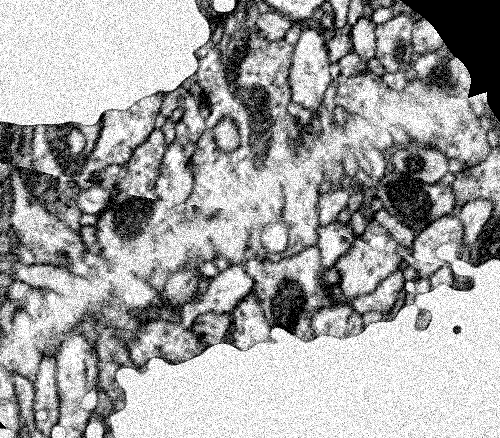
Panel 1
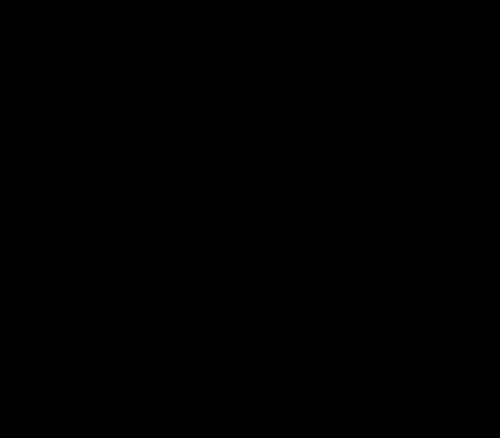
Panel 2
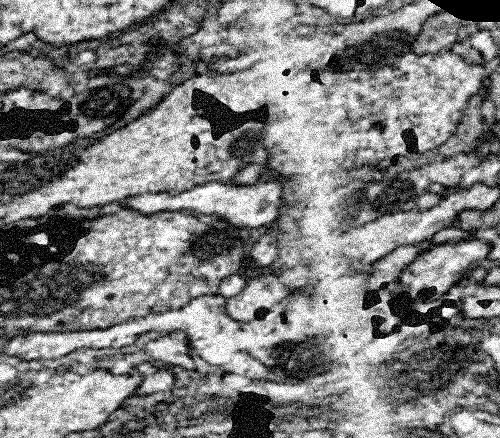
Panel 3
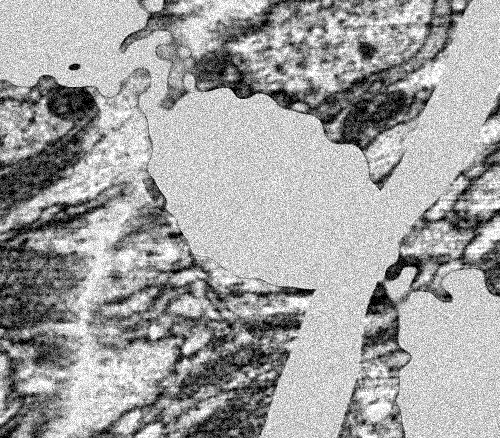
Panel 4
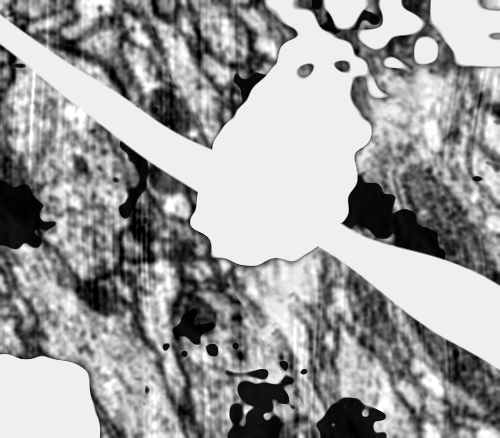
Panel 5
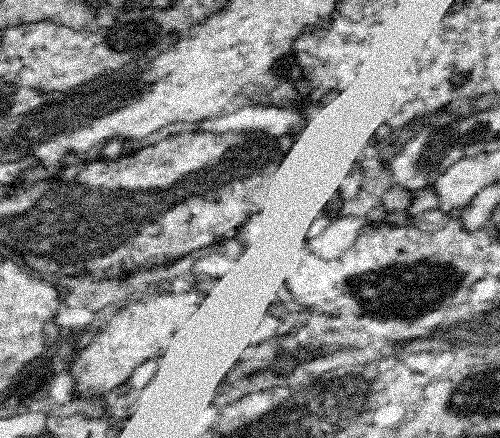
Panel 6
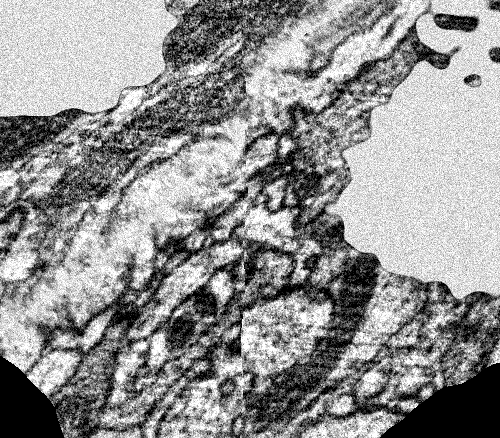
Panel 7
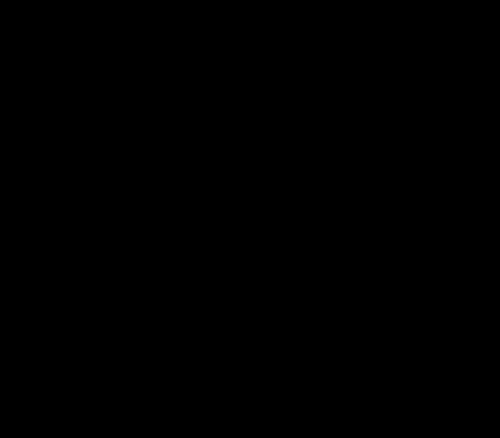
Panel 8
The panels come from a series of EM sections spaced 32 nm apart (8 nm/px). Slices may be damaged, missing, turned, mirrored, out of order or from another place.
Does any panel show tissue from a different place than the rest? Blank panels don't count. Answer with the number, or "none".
1

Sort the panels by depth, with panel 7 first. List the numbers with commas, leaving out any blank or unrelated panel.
7, 5, 3, 4, 6

